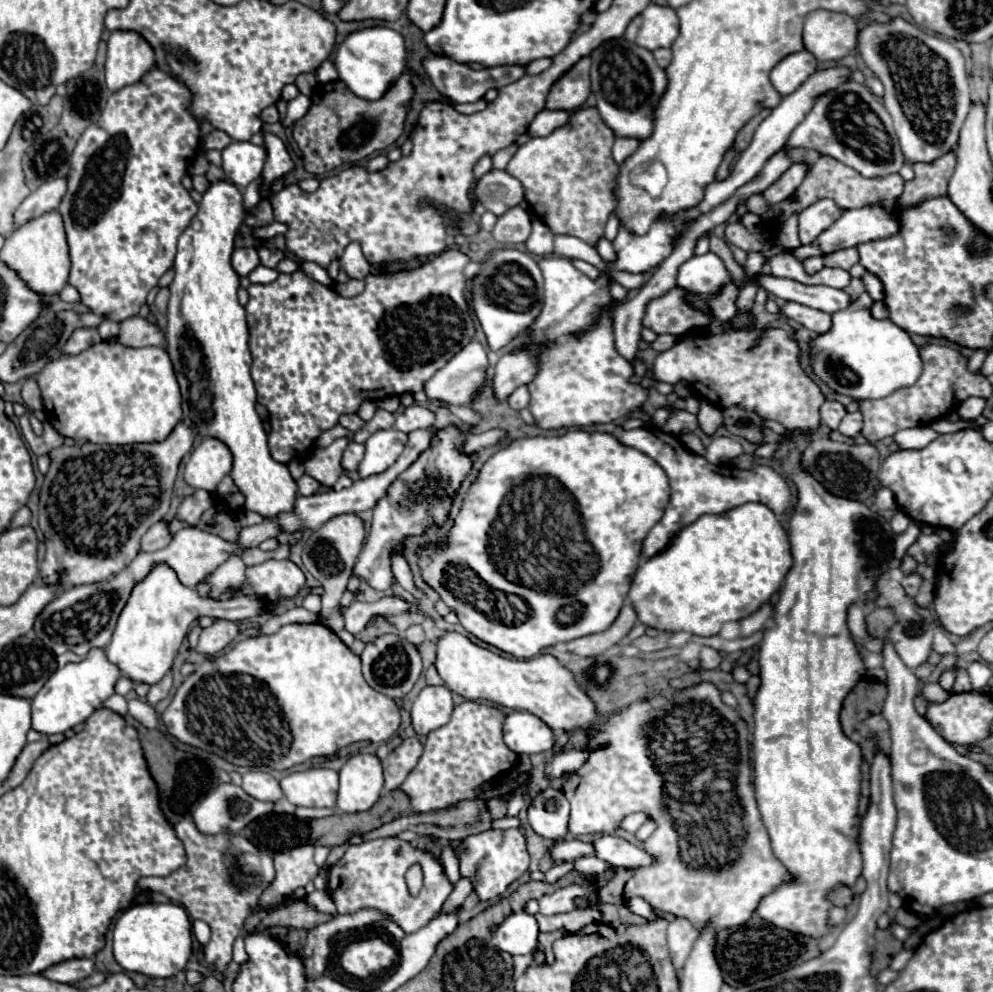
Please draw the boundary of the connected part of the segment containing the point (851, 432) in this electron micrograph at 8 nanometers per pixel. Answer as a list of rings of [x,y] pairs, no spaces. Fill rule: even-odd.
[[[860,411],[848,413],[848,415],[842,419],[840,427],[838,427],[838,431],[840,431],[842,435],[846,435],[846,437],[858,435],[860,429],[862,429],[862,415],[860,415]]]

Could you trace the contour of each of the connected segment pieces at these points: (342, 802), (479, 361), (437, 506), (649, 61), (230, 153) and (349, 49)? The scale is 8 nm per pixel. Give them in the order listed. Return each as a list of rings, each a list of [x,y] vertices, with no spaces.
[[[352,755],[342,769],[340,775],[340,789],[336,805],[344,813],[356,813],[370,809],[378,797],[382,795],[384,777],[382,777],[382,763],[376,755]]]
[[[470,341],[424,383],[424,391],[428,399],[442,399],[454,405],[470,405],[474,393],[484,383],[486,367],[486,349],[478,341]]]
[[[460,427],[440,429],[428,451],[424,451],[404,473],[400,473],[398,479],[388,489],[386,497],[380,499],[380,503],[376,503],[370,537],[354,569],[354,573],[360,579],[368,581],[370,587],[384,591],[392,585],[394,575],[390,569],[390,551],[402,551],[402,541],[406,535],[420,535],[428,527],[436,523],[444,523],[444,519],[448,517],[452,497],[460,487],[462,479],[472,469],[472,461],[476,457],[476,455],[460,453],[464,441],[466,441],[466,433]]]
[[[620,37],[594,49],[590,59],[592,91],[596,95],[596,109],[600,111],[604,123],[616,137],[632,137],[638,141],[648,139],[654,131],[654,109],[668,85],[668,77],[664,69],[656,65],[654,55],[648,49]]]
[[[232,141],[222,151],[222,169],[226,179],[230,179],[238,187],[246,187],[254,179],[260,177],[264,167],[266,151],[250,141]]]
[[[370,27],[370,29],[350,33],[336,49],[334,65],[336,65],[338,77],[346,83],[346,87],[356,97],[376,101],[388,91],[388,87],[392,87],[396,83],[396,79],[406,69],[404,39],[400,33],[396,33],[388,27]]]

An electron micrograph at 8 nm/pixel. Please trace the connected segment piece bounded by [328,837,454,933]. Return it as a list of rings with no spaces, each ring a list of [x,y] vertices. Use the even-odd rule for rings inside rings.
[[[382,837],[374,841],[364,841],[360,845],[350,845],[344,857],[328,871],[328,889],[330,895],[372,893],[372,909],[378,909],[382,915],[392,919],[396,925],[402,927],[404,933],[412,933],[440,913],[454,885],[444,871],[442,859],[434,857],[428,851],[412,849],[412,845],[400,837]],[[416,861],[422,863],[424,885],[422,891],[414,897],[408,891],[404,875]]]

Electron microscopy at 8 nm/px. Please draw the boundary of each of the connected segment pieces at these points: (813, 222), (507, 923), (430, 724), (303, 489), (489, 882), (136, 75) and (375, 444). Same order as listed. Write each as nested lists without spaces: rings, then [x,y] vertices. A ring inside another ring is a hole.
[[[820,199],[806,207],[798,215],[798,235],[802,245],[814,243],[820,233],[824,233],[836,219],[840,219],[844,209],[840,209],[832,199]]]
[[[526,911],[510,913],[492,935],[492,945],[510,955],[526,955],[538,945],[538,923]]]
[[[426,685],[412,707],[412,725],[418,735],[428,735],[430,731],[448,723],[454,703],[452,693],[444,685]]]
[[[304,474],[297,481],[298,491],[300,495],[310,496],[319,491],[320,483],[309,475]]]
[[[484,831],[480,835],[470,835],[464,839],[464,851],[460,853],[460,875],[470,877],[474,883],[474,891],[480,899],[496,899],[500,897],[512,881],[516,881],[522,873],[528,871],[528,851],[522,833],[490,833]]]
[[[112,31],[108,39],[106,83],[110,91],[118,91],[128,83],[138,83],[150,67],[154,67],[152,45],[136,31]]]
[[[394,427],[372,433],[370,439],[366,441],[366,457],[362,459],[358,467],[360,477],[368,477],[374,473],[386,471],[402,453],[406,439],[408,439],[408,433],[402,433]]]

